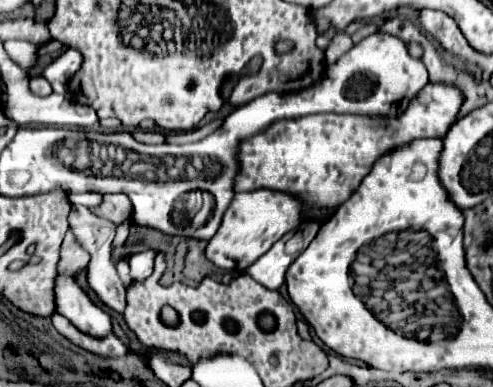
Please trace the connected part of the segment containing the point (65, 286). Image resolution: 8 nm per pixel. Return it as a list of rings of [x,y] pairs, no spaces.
[[[57,274],[55,304],[57,312],[69,318],[79,330],[99,338],[111,332],[111,316],[89,298],[75,276]]]

